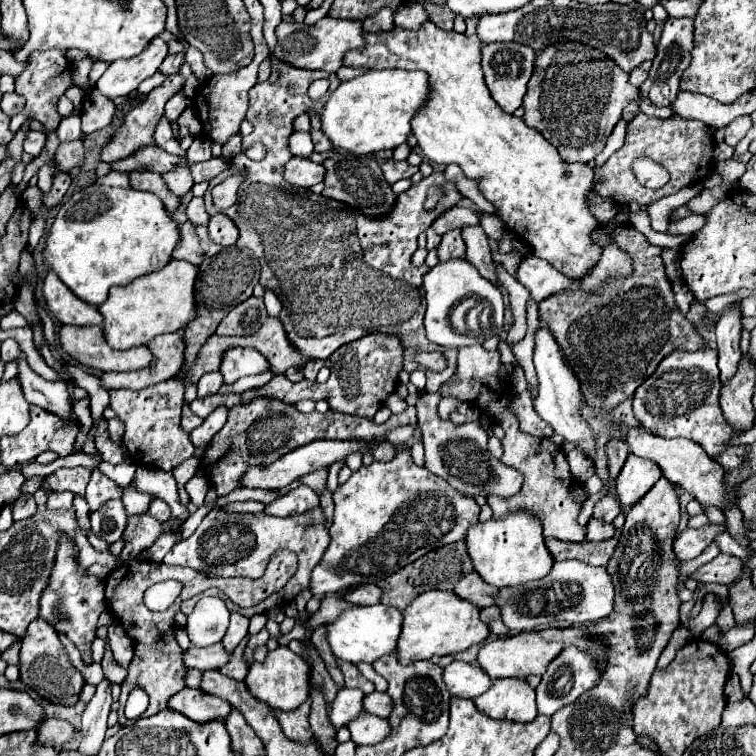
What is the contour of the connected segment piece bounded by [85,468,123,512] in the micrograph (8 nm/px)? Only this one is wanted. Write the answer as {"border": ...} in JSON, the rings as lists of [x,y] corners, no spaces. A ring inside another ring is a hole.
{"border":[[[95,468],[91,472],[91,480],[85,490],[85,500],[87,500],[91,512],[95,512],[109,498],[121,498],[121,496],[123,496],[123,488],[115,486],[115,482],[111,482],[105,474],[99,472],[99,468]]]}

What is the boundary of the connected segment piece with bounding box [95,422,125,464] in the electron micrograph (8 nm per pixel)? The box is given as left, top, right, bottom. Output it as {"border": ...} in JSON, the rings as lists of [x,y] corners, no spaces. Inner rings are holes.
{"border":[[[105,422],[99,424],[95,446],[97,446],[97,450],[103,454],[103,460],[105,460],[105,462],[111,462],[111,464],[121,464],[121,462],[125,462],[125,450],[123,450],[121,444],[115,444],[115,442],[107,436]]]}

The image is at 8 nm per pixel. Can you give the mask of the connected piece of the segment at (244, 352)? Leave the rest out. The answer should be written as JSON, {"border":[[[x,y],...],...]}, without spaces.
{"border":[[[231,348],[225,352],[221,362],[221,374],[225,378],[225,384],[233,384],[241,376],[261,374],[267,370],[267,358],[263,358],[263,354],[259,354],[253,348]]]}

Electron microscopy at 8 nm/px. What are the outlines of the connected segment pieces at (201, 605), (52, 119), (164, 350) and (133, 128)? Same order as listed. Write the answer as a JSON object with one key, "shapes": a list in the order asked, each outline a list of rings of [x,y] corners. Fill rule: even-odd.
{"shapes":[[[[217,596],[201,598],[187,618],[187,636],[193,646],[211,646],[221,642],[229,626],[229,610]]],[[[59,48],[47,50],[47,52],[33,52],[29,56],[29,68],[17,78],[17,86],[15,86],[15,92],[21,94],[27,100],[27,104],[25,104],[25,110],[21,114],[11,118],[11,126],[9,126],[11,132],[17,132],[27,116],[45,124],[47,132],[51,132],[59,126],[61,116],[57,114],[55,104],[57,104],[57,98],[67,90],[67,86],[73,84],[71,82],[71,70],[67,70],[67,68],[69,68],[69,62],[65,58],[65,50],[59,50]],[[45,106],[51,106],[51,112],[45,112]]],[[[161,334],[153,338],[147,348],[153,352],[153,362],[149,368],[137,372],[107,372],[101,378],[103,388],[131,388],[143,390],[147,386],[171,380],[181,372],[185,360],[185,342],[181,334]]],[[[173,74],[163,82],[163,86],[155,88],[143,104],[133,108],[127,114],[123,126],[115,132],[113,140],[103,148],[101,160],[117,162],[117,160],[123,160],[123,158],[135,154],[143,146],[155,146],[153,134],[159,124],[159,118],[163,116],[165,102],[179,88],[183,88],[183,84],[185,84],[185,80],[179,74]]]]}

